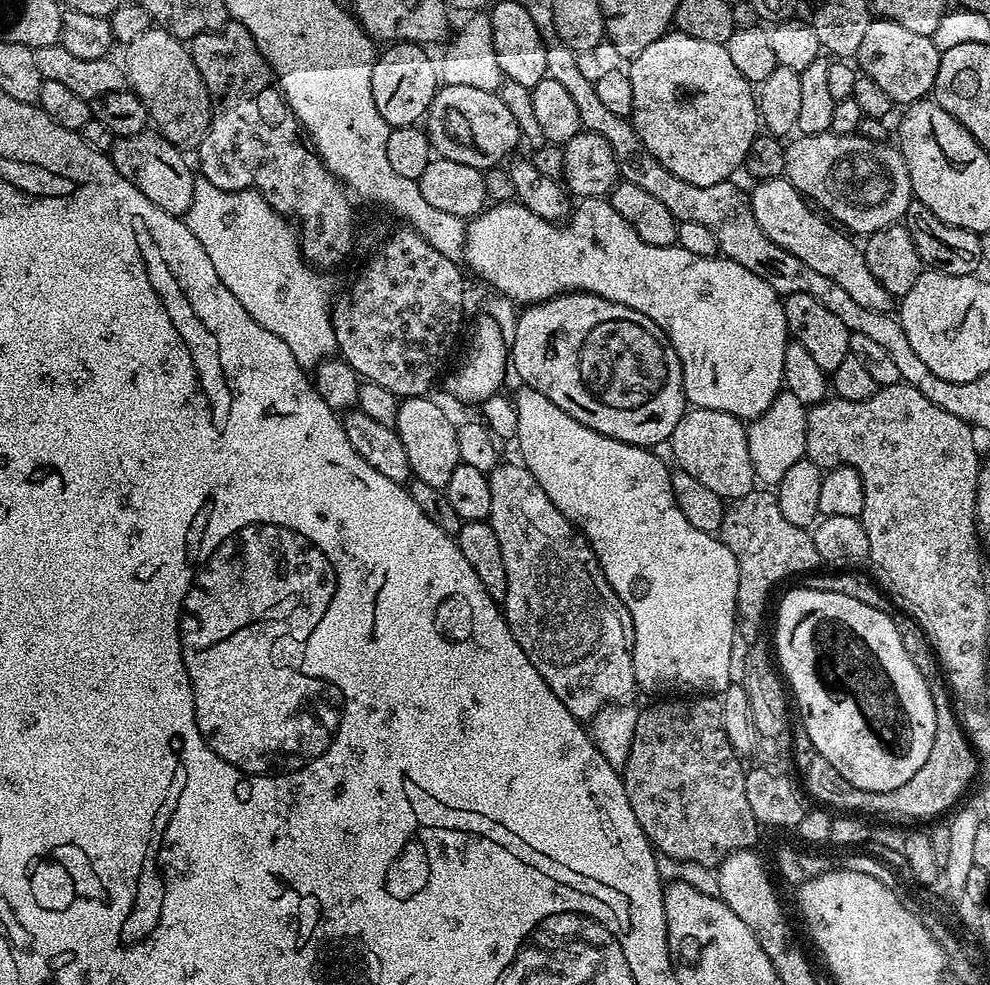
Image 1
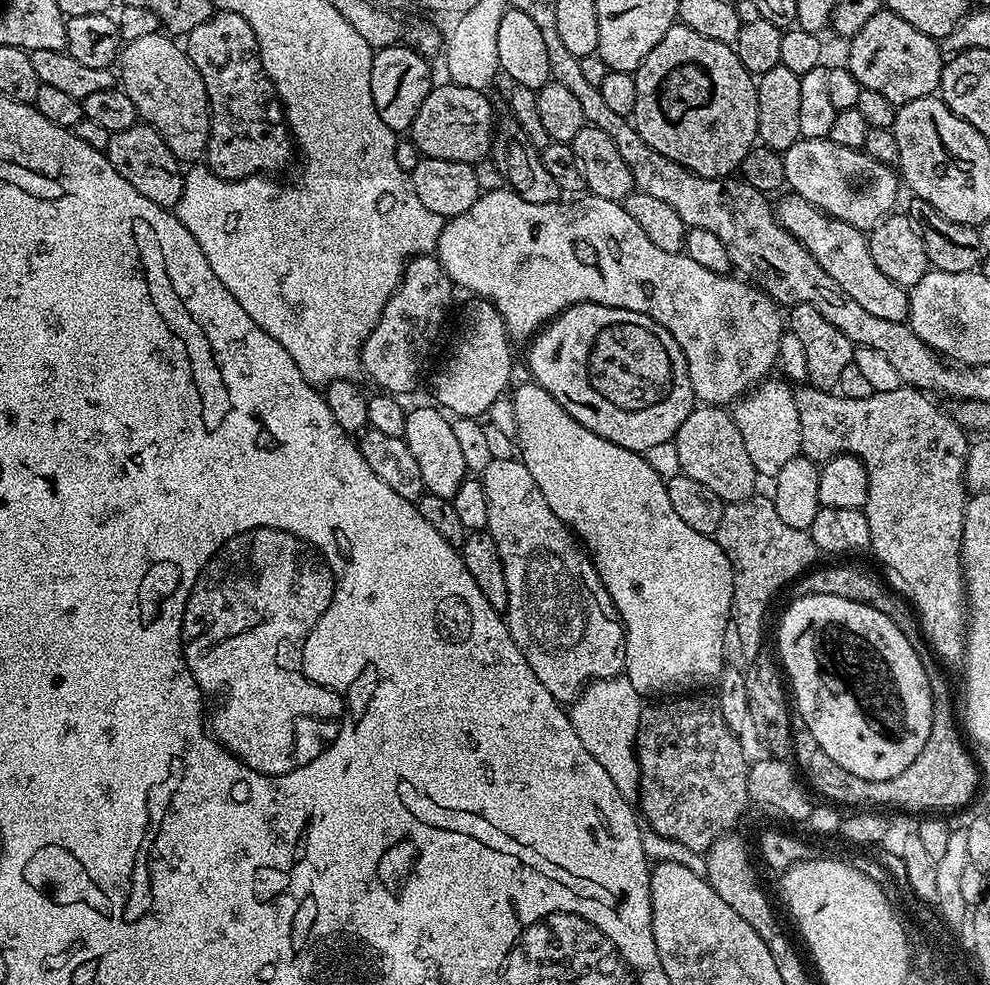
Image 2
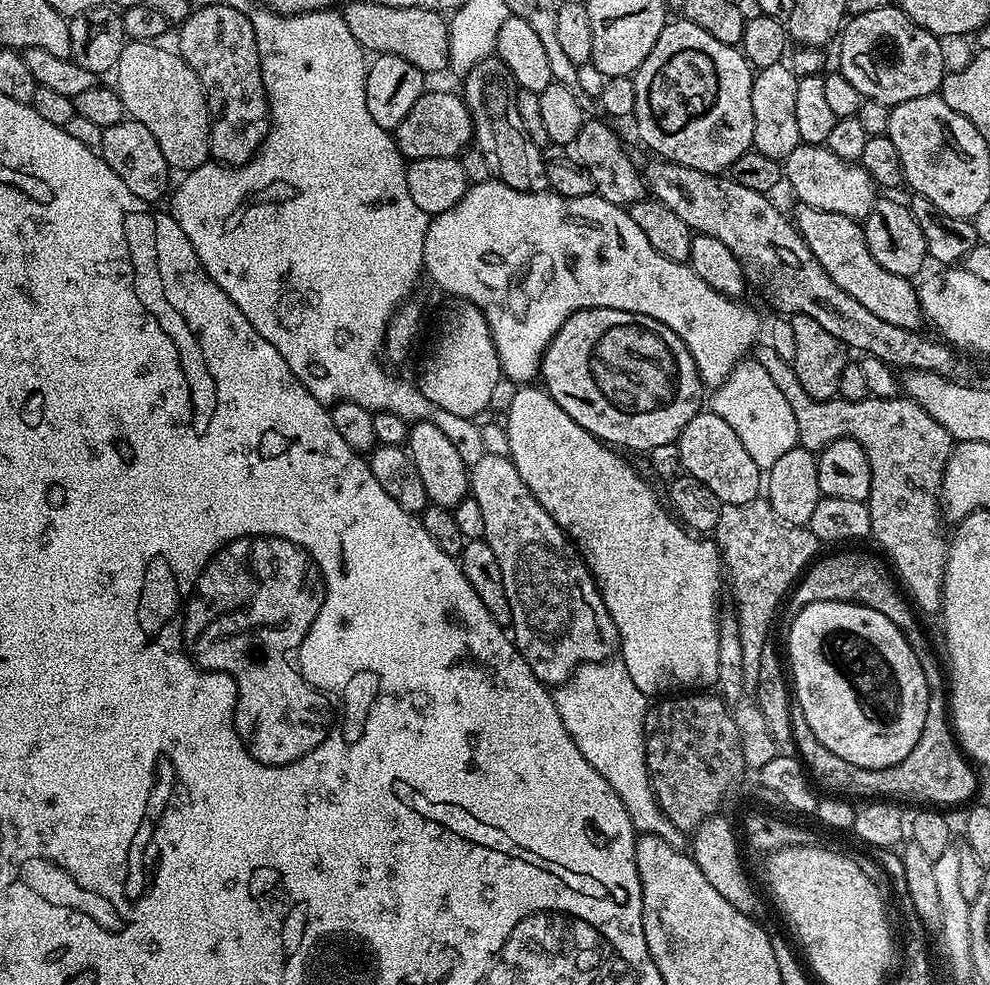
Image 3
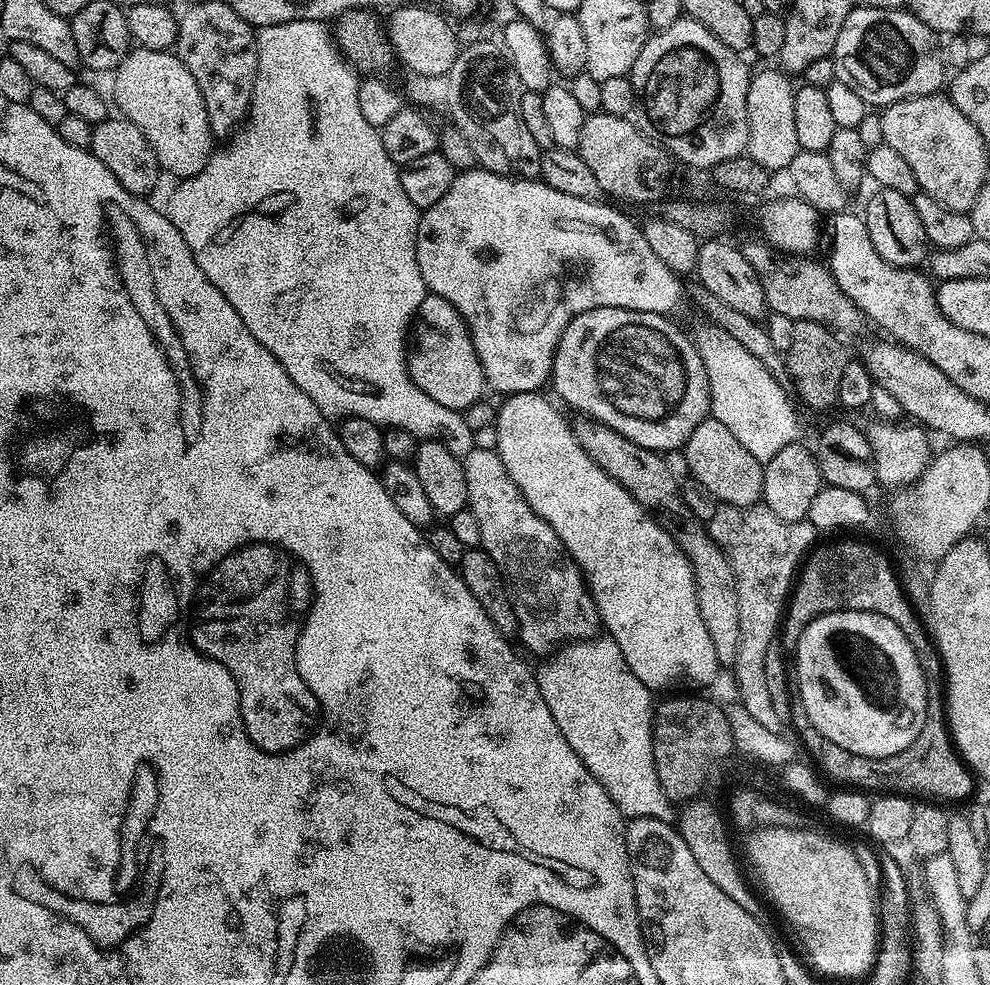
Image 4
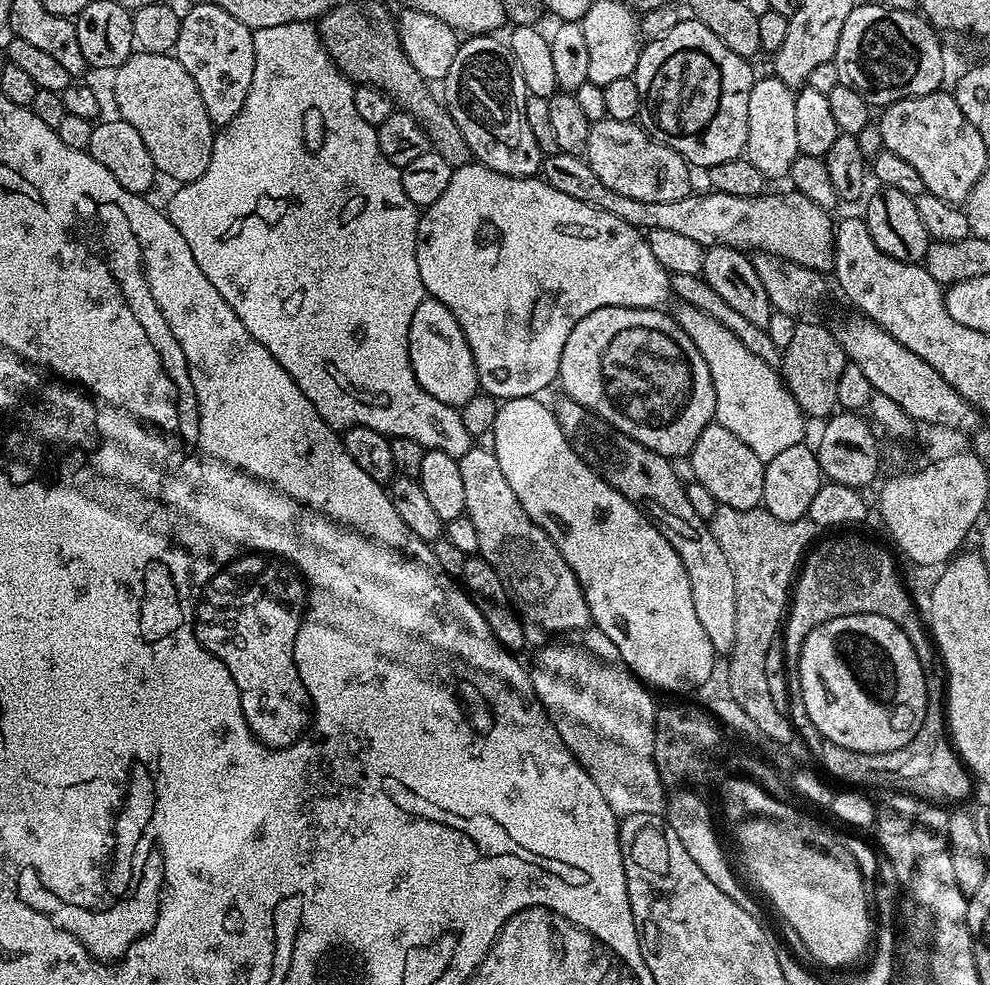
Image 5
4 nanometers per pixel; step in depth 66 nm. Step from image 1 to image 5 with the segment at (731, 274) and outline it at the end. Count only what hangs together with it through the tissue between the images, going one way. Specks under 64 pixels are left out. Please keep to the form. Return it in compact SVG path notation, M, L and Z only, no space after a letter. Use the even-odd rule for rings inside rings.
M473 162L453 171L450 186L446 186L442 198L419 213L416 226L416 265L418 274L422 274L425 293L449 308L462 328L466 342L473 352L477 366L479 387L489 396L501 401L536 396L543 388L548 388L560 375L560 359L562 346L566 346L566 338L570 338L570 330L586 314L594 314L594 310L603 308L660 308L670 300L670 274L662 266L658 266L658 258L650 254L647 235L641 229L622 222L612 212L603 212L601 208L590 206L586 202L578 202L578 198L570 198L570 194L562 194L562 190L554 190L542 178L526 176L507 176L490 170L485 164Z

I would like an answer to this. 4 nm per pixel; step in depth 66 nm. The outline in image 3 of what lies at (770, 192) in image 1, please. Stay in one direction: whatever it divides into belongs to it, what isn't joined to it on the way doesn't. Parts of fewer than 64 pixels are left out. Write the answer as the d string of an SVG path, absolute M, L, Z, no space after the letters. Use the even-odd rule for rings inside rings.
M797 207L794 215L794 227L801 238L810 246L814 258L822 262L826 274L834 278L834 282L846 294L858 298L870 314L878 314L882 322L891 322L893 326L902 326L913 330L922 324L920 310L920 294L917 285L907 276L890 274L890 270L882 270L878 262L874 262L874 254L866 246L864 229L857 221L842 214L834 214L817 208Z

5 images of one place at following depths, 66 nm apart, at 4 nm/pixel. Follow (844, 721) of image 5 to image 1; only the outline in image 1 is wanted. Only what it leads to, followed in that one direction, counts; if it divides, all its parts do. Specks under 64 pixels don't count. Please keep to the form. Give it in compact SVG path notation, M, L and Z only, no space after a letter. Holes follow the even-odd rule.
M807 586L792 588L780 600L780 605L776 608L776 644L774 640L774 656L778 661L778 667L794 697L794 704L800 707L799 723L810 734L810 742L850 782L852 786L860 790L870 790L871 792L889 792L898 790L898 786L906 786L918 770L922 770L926 758L930 758L930 746L934 746L934 730L936 729L936 715L934 714L934 698L930 694L930 686L918 670L914 658L906 650L902 642L902 634L898 634L898 626L893 622L891 615L882 610L874 610L874 606L866 606L866 602L858 602L858 598L846 598L846 594L834 594L833 592L823 592L814 590Z

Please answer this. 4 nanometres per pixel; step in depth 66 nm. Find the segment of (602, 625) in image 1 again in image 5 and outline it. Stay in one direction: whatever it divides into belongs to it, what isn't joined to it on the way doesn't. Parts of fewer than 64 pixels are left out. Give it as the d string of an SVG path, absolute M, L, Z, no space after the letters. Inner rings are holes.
M473 446L459 460L463 489L466 493L465 513L478 533L478 554L502 578L502 586L524 623L524 638L529 645L540 646L549 639L548 632L575 634L592 624L582 586L570 570L566 558L554 542L522 510L522 502L510 490L491 447Z

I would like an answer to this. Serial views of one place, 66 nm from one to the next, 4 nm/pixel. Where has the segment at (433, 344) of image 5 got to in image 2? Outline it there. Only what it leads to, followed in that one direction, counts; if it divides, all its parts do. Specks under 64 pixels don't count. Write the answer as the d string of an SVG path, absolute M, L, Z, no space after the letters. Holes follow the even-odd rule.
M469 299L456 334L448 348L446 362L439 366L432 380L436 401L447 413L472 419L490 410L504 393L512 372L512 346L505 330L504 319L491 300Z

